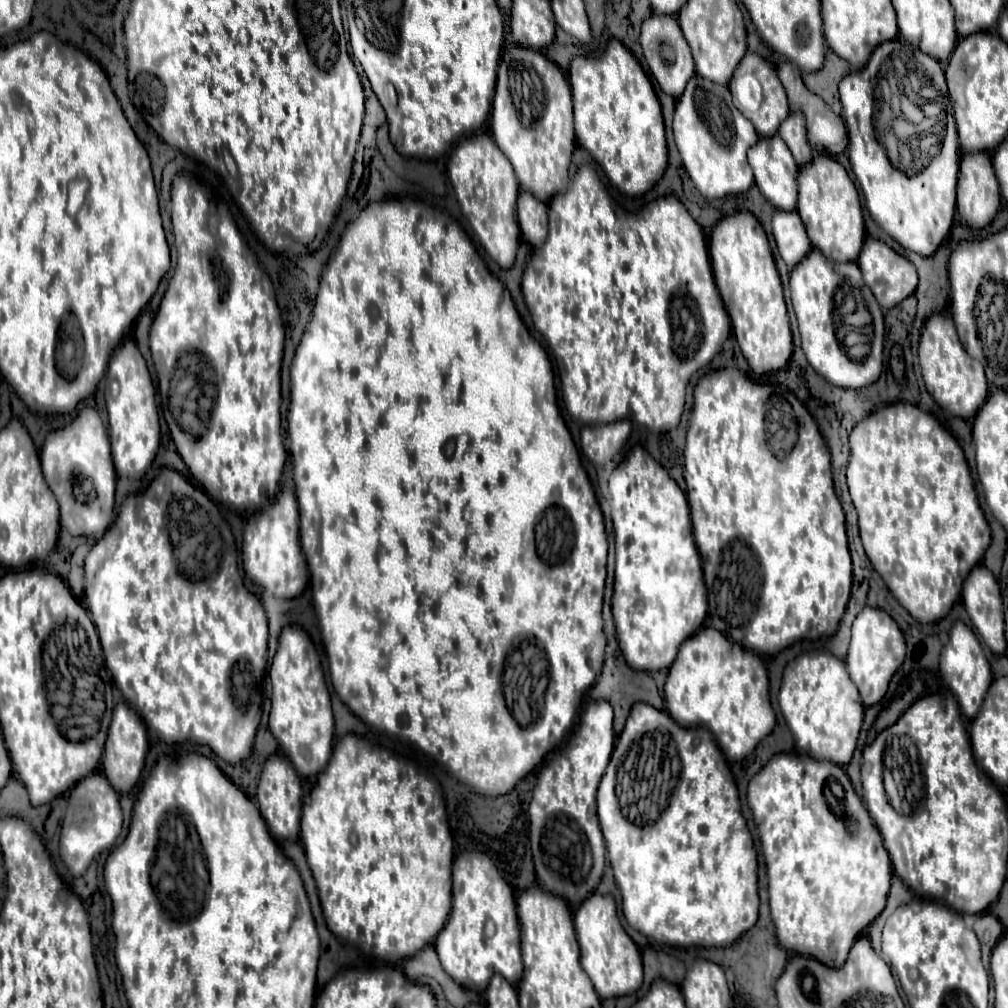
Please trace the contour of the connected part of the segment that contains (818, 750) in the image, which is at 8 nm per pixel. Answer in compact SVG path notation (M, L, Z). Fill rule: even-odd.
M811 651L787 663L779 691L779 707L799 753L841 767L851 761L865 707L841 659L829 651Z

